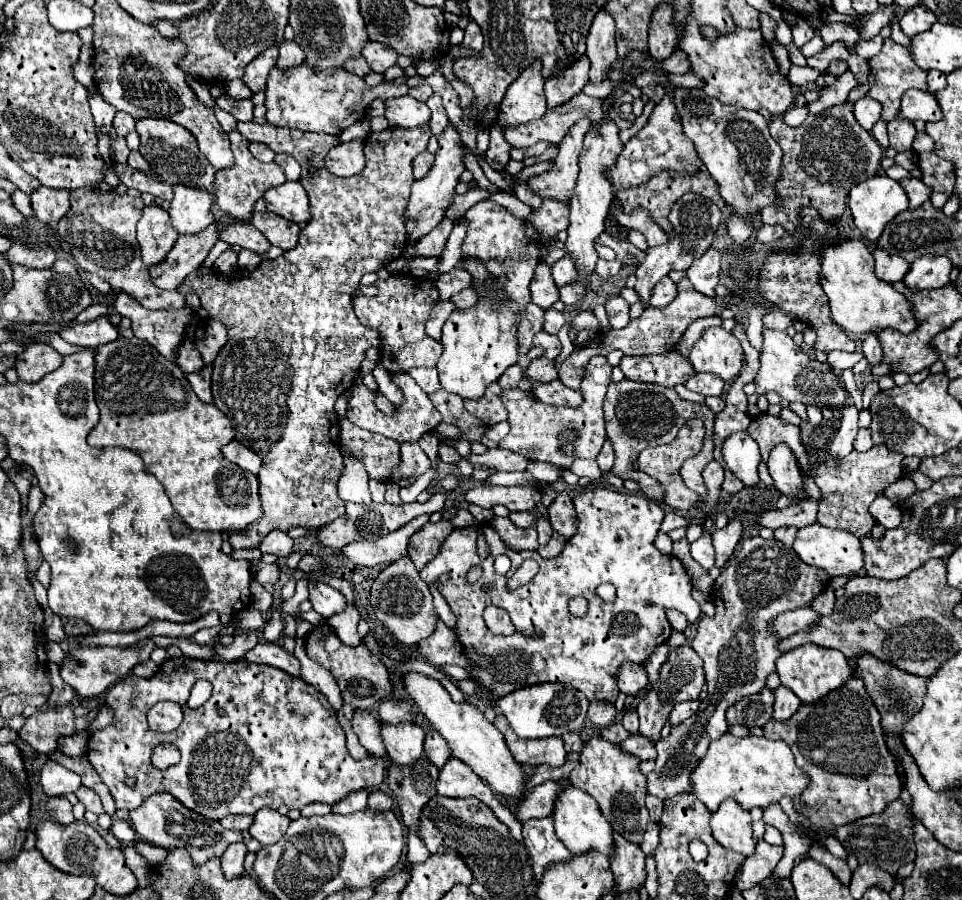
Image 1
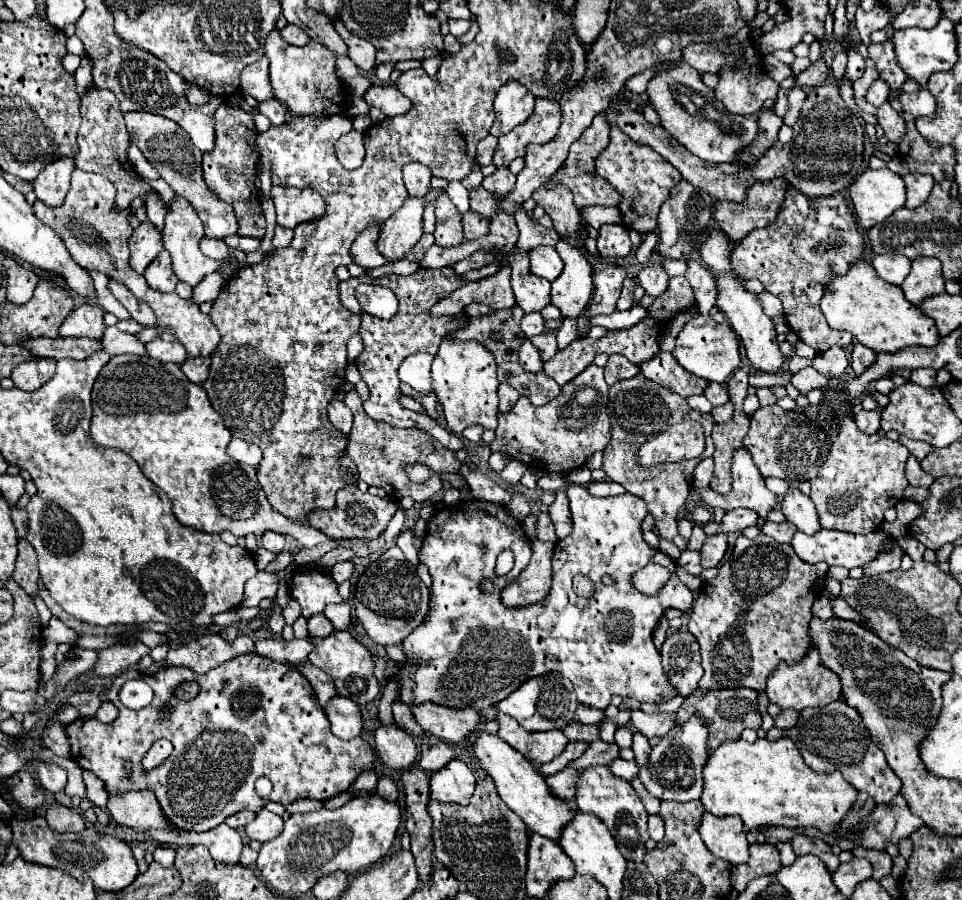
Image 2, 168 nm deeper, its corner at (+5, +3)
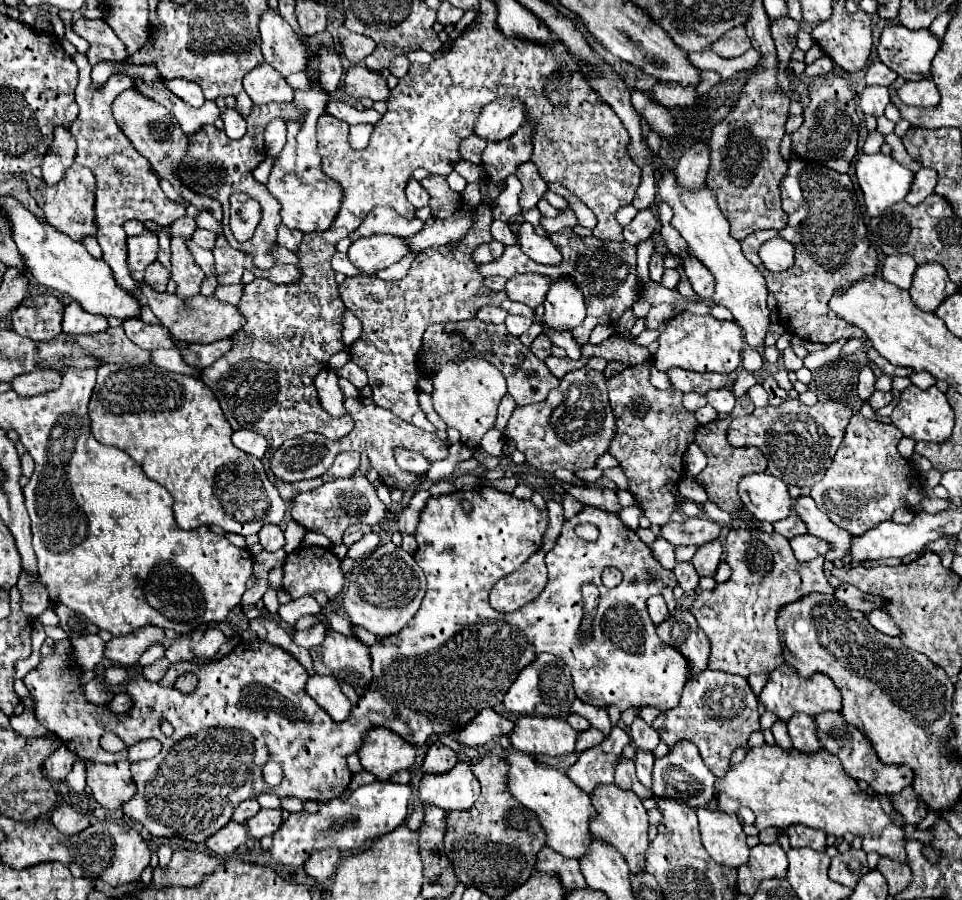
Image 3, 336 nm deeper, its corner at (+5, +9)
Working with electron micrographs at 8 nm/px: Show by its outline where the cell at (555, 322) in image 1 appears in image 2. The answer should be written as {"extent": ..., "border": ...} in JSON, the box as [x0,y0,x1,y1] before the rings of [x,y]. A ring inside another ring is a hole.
{"extent":[521,313,545,337],"border":[[[529,313],[521,319],[521,331],[527,335],[527,337],[533,337],[533,335],[541,335],[545,331],[545,319],[541,313]]]}

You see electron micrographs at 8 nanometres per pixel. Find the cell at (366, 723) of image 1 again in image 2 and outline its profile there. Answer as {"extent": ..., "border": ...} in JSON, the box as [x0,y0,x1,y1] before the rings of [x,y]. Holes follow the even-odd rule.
{"extent":[325,697,363,739],"border":[[[333,697],[325,705],[325,713],[331,721],[331,731],[339,739],[357,739],[363,733],[363,713],[359,705],[347,697]]]}

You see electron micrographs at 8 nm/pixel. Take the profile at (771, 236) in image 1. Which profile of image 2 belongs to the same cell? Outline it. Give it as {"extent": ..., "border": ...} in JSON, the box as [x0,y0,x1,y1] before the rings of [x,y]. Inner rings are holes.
{"extent":[685,259,717,315],"border":[[[689,259],[685,279],[691,283],[691,287],[695,291],[695,301],[697,301],[699,313],[709,315],[709,311],[717,299],[717,287],[715,287],[715,279],[713,279],[711,271],[701,261]]]}

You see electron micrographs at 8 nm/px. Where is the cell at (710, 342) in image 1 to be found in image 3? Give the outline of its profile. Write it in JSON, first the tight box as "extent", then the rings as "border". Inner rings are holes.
{"extent":[653,313,743,373],"border":[[[679,313],[675,315],[665,331],[659,335],[659,349],[653,357],[655,367],[661,373],[667,373],[673,367],[685,369],[685,371],[715,371],[715,373],[735,373],[735,369],[741,363],[743,353],[743,333],[735,321],[717,321],[713,315],[689,315]]]}

